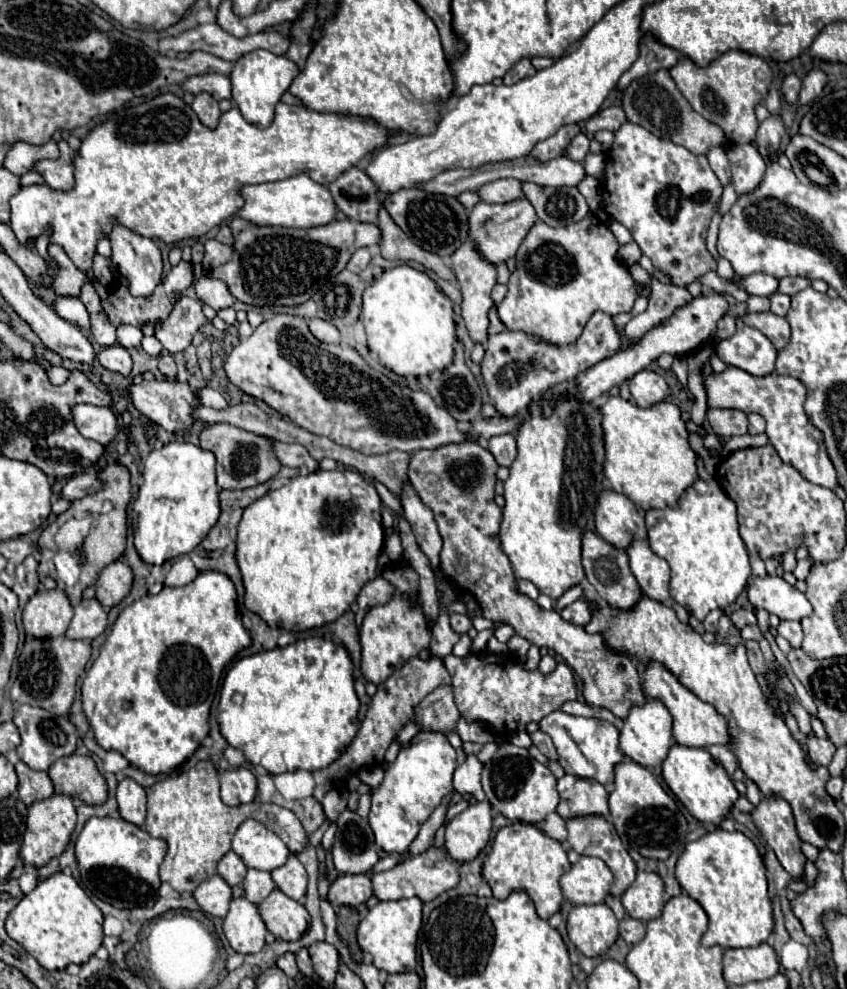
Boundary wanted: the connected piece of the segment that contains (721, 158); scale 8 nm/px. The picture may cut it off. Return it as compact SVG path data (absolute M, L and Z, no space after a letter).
M715 146L707 152L707 160L711 164L711 170L719 176L721 184L729 184L731 182L731 168L727 166L727 156L725 156L725 148L723 146Z

